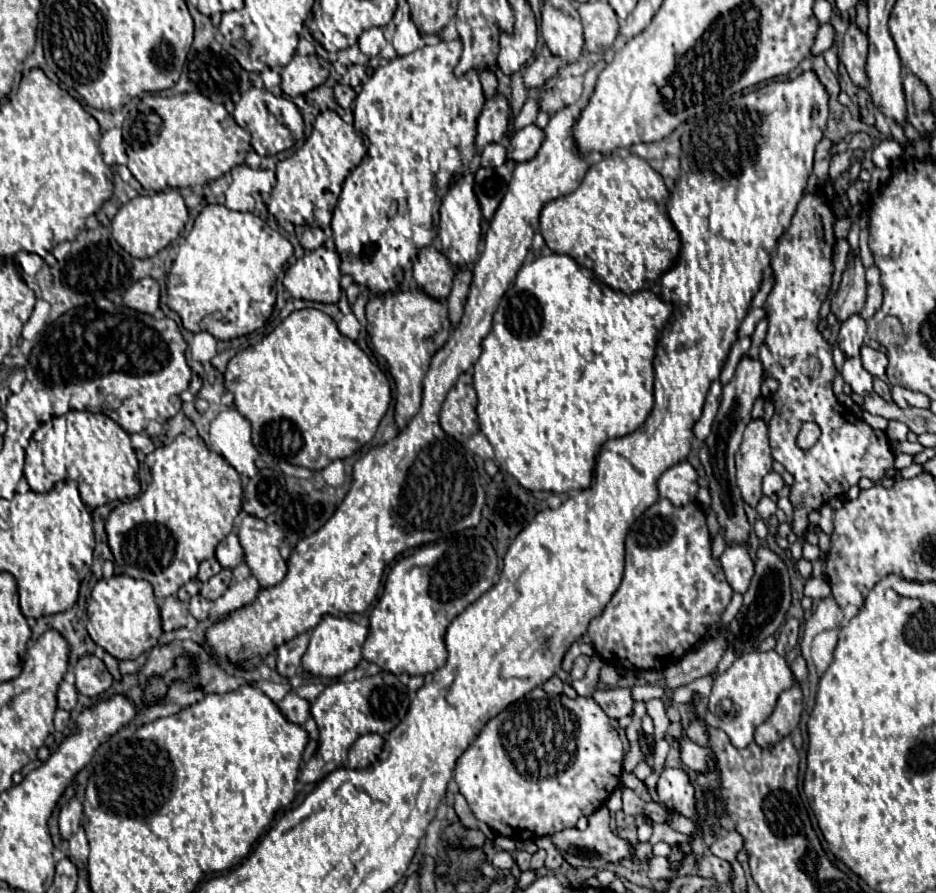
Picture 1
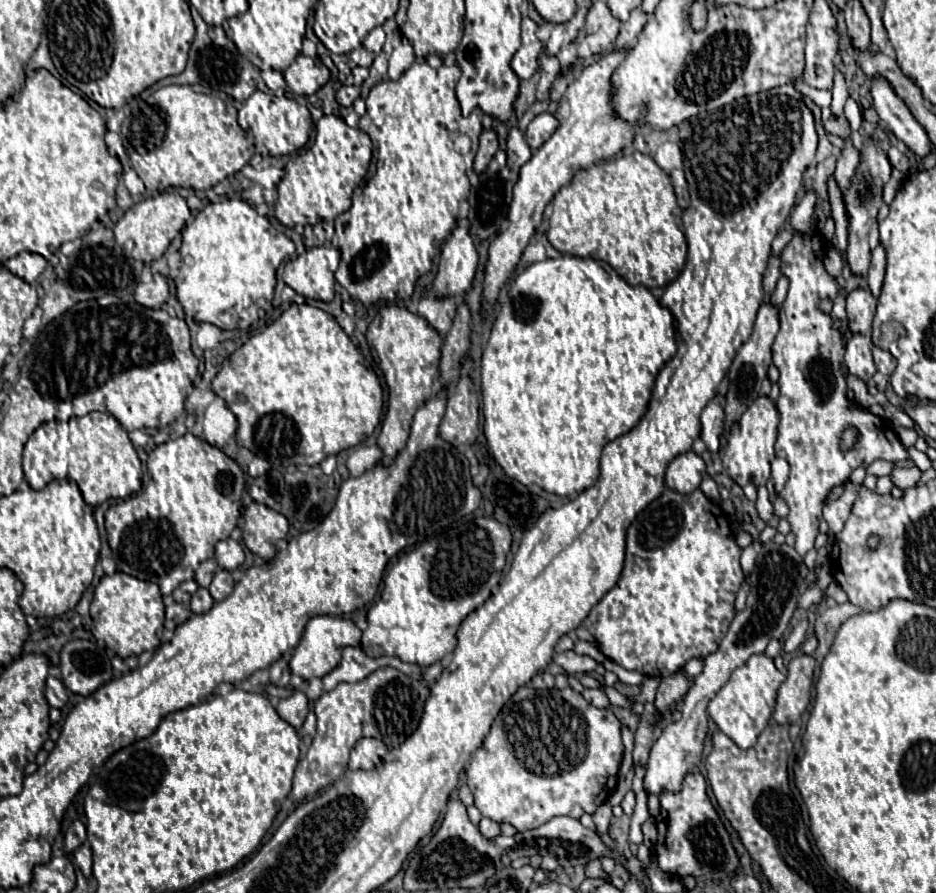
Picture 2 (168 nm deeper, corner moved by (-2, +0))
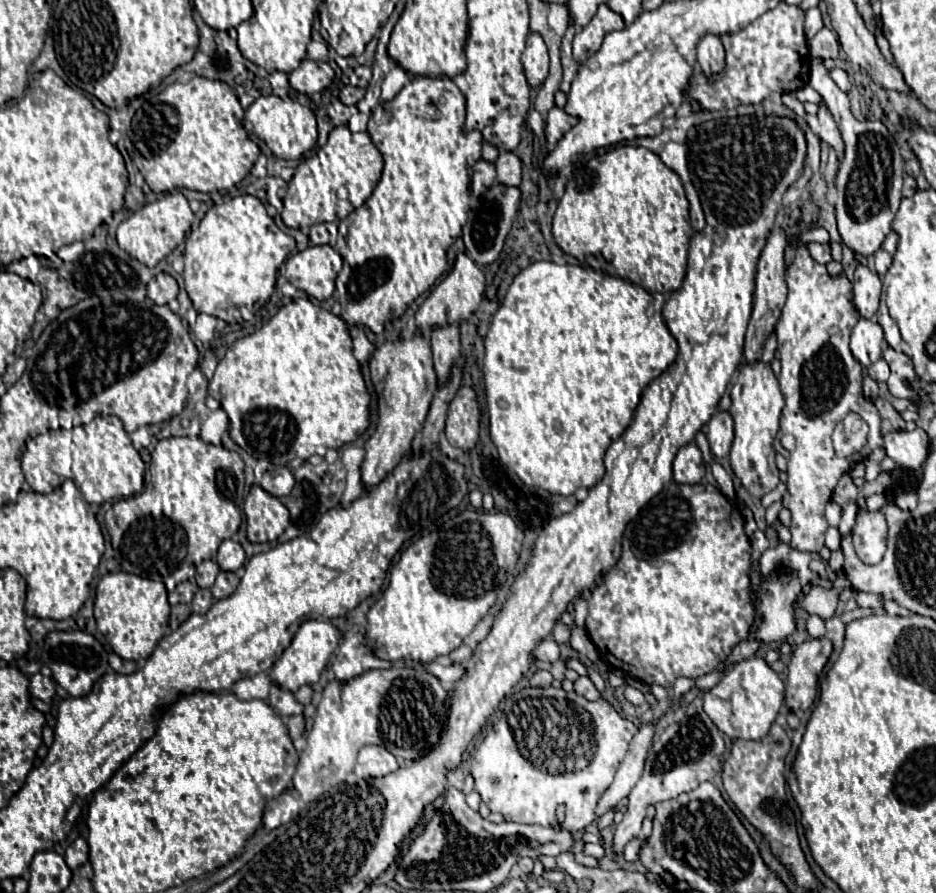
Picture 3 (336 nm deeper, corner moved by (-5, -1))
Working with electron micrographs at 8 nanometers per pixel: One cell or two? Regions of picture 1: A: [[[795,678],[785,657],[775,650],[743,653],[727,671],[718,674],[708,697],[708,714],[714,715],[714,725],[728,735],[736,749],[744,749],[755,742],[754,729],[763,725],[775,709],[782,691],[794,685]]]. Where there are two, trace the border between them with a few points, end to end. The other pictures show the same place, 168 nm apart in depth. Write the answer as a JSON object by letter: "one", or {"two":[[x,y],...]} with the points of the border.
{"A":"one"}

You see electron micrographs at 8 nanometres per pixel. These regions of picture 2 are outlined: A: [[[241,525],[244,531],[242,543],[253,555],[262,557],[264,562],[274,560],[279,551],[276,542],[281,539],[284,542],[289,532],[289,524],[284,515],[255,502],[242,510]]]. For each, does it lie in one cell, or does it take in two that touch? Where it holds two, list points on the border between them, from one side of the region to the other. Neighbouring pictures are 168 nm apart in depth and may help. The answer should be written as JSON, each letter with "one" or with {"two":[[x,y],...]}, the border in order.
{"A":"one"}

